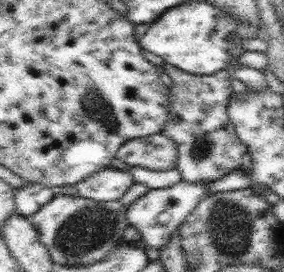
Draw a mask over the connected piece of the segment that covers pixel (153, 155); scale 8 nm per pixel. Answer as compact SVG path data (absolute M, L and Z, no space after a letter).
M162 132L129 141L119 151L119 159L131 167L170 171L170 169L178 169L180 148L176 140Z

